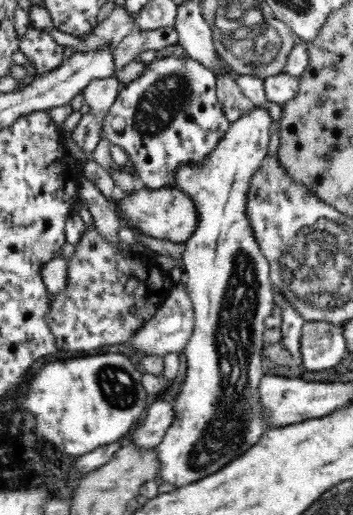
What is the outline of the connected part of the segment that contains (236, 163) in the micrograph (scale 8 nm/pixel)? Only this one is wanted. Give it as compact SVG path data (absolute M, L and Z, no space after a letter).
M254 105L250 112L230 124L226 138L221 140L218 149L210 154L208 160L194 166L194 169L181 166L177 172L174 186L184 189L197 202L201 222L193 237L185 242L181 254L186 276L185 297L193 303L195 310L194 333L183 351L186 356L186 376L171 403L174 422L157 446L158 458L162 463L161 478L157 481L174 483L176 488L218 472L223 466L240 458L271 430L268 411L260 394L260 382L265 377L262 371L262 334L267 330L265 319L277 303L269 277L269 262L251 233L245 211L252 173L268 154L271 122L273 120L269 110Z

